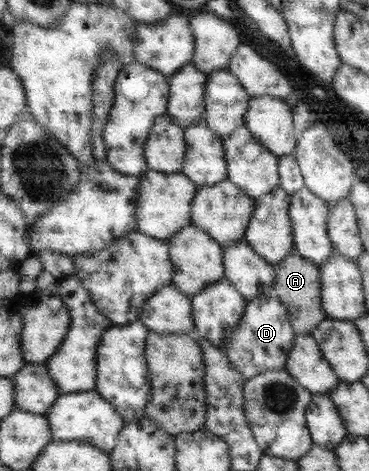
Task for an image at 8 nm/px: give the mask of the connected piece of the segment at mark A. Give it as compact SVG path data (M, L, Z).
M293 249L281 263L273 266L275 270L275 281L273 282L272 293L283 303L287 309L287 320L291 324L294 334L312 334L317 326L327 319L321 306L321 276L319 268L309 260L303 259Z

